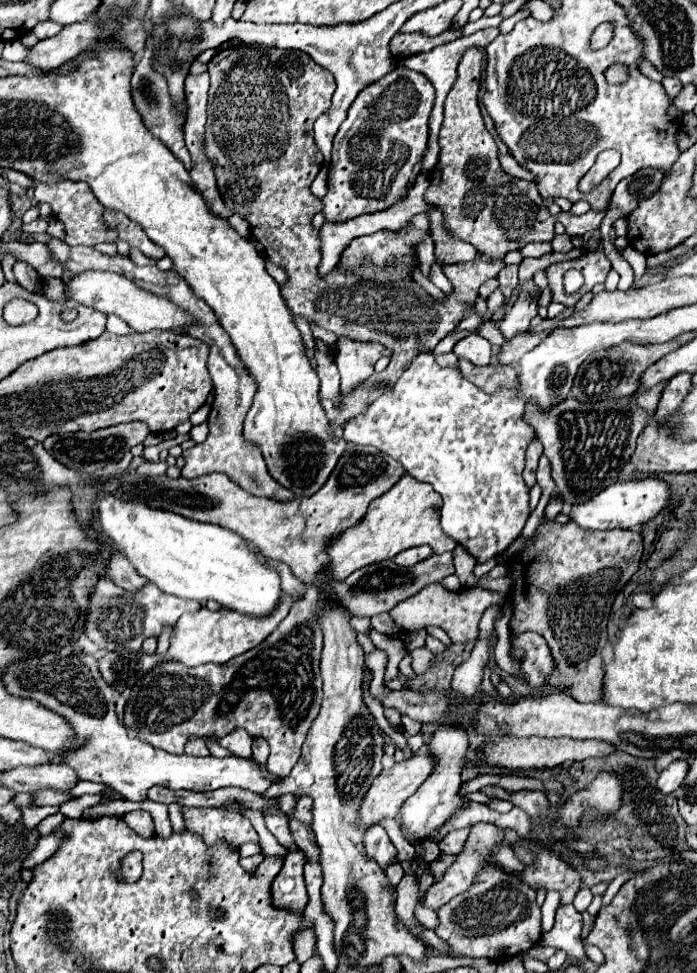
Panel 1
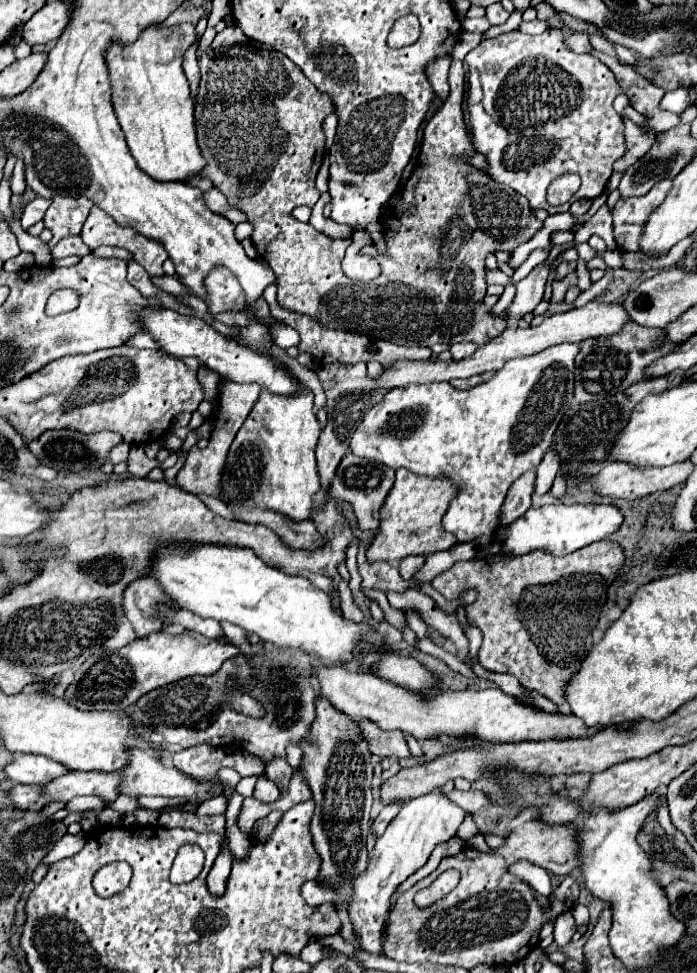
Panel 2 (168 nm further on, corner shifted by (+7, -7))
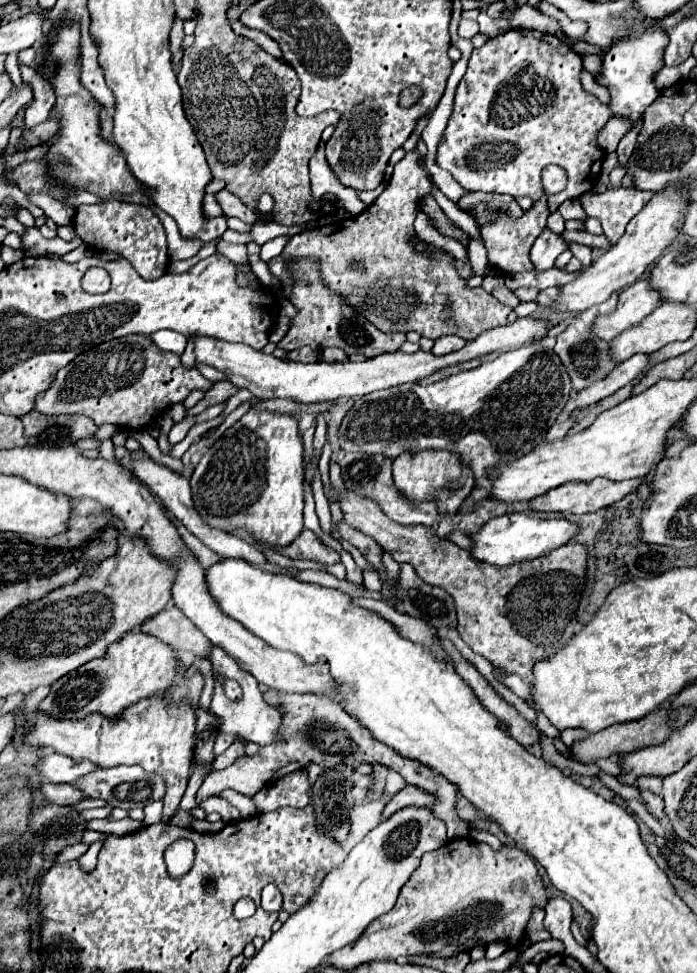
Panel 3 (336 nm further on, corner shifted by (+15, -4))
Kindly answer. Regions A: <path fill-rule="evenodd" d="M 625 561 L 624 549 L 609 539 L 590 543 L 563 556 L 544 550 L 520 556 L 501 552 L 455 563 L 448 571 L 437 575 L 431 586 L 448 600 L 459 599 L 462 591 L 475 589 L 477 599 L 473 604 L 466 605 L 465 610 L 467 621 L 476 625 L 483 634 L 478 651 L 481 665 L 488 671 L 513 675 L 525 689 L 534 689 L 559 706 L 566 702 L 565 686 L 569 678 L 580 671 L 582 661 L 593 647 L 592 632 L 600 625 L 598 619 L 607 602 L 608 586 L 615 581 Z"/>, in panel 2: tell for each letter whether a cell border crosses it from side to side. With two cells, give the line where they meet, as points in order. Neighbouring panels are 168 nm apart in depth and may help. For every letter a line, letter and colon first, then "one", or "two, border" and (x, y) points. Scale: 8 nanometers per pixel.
A: one

